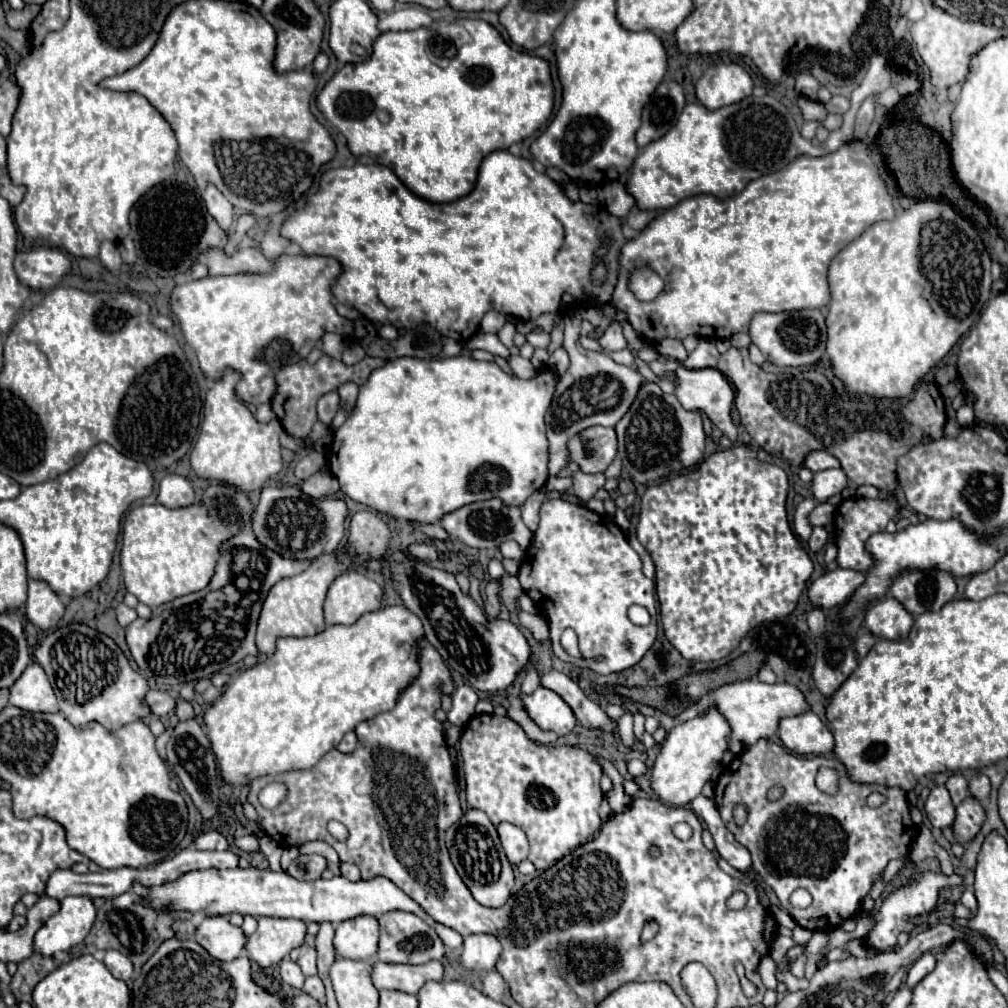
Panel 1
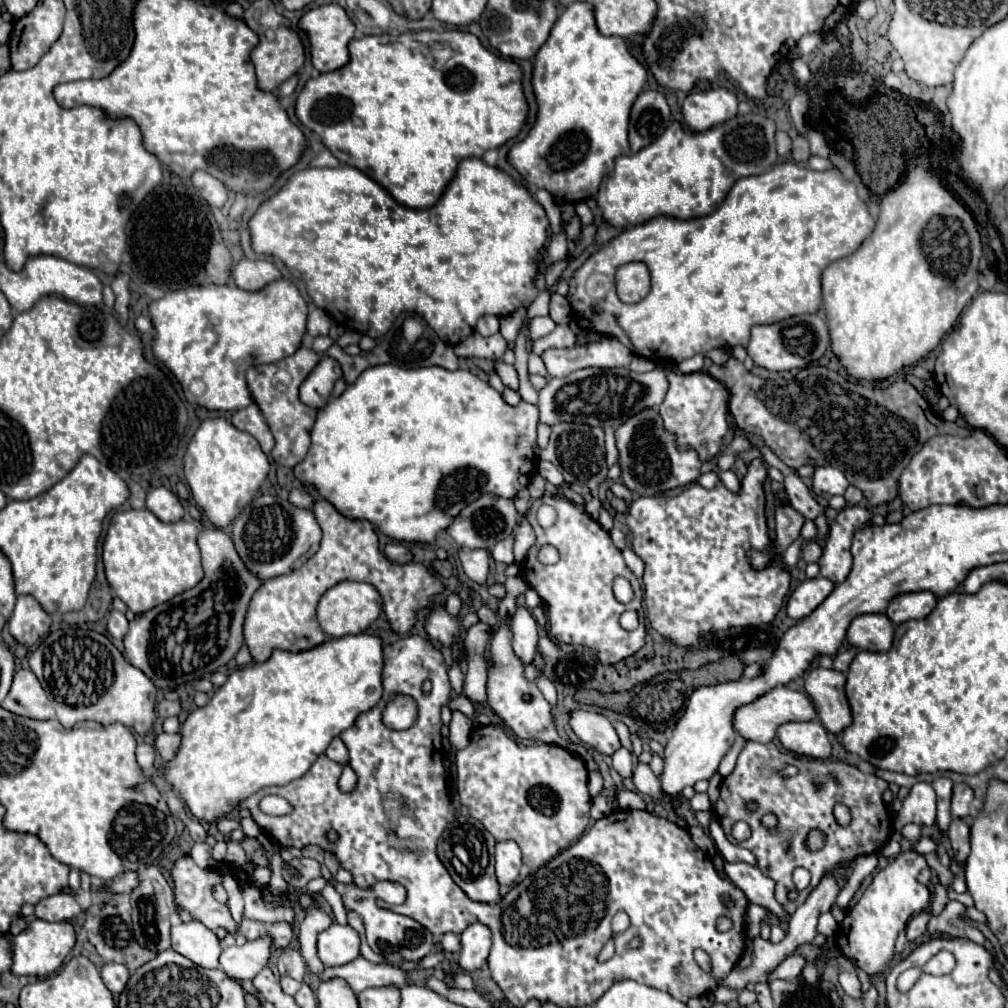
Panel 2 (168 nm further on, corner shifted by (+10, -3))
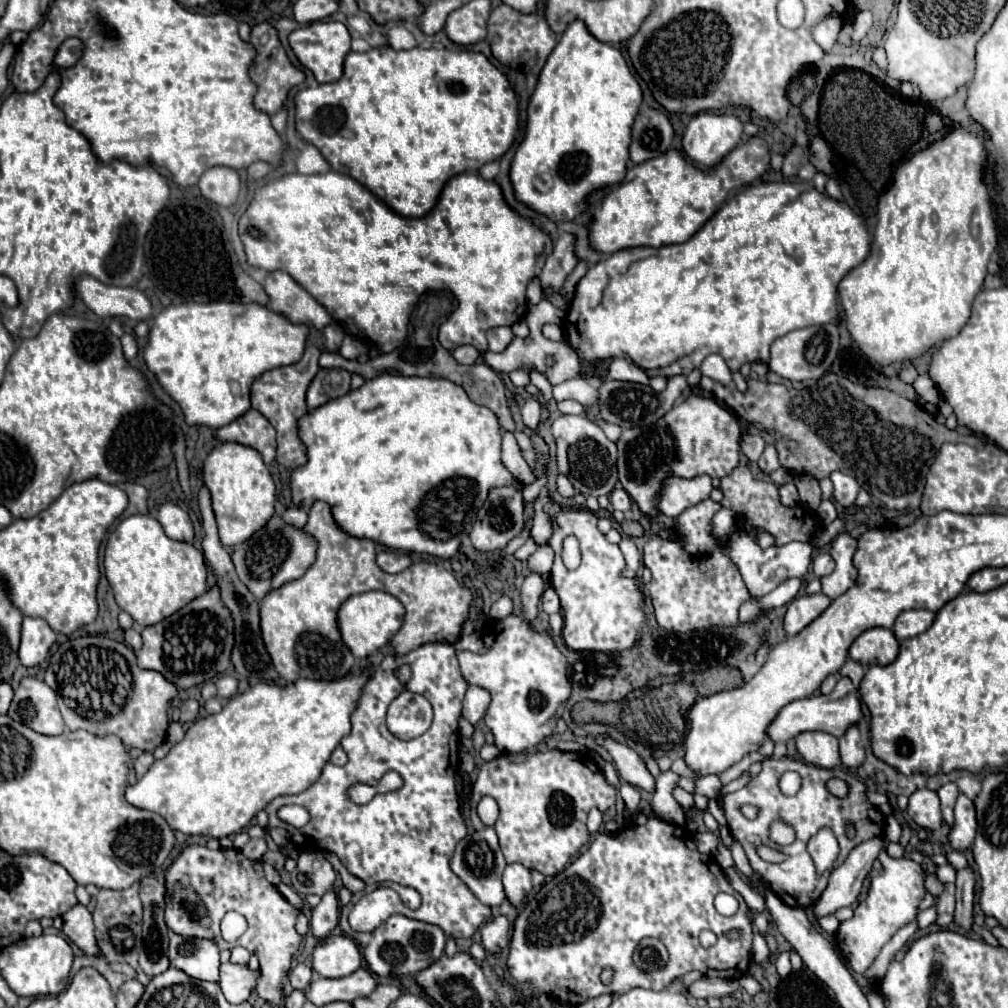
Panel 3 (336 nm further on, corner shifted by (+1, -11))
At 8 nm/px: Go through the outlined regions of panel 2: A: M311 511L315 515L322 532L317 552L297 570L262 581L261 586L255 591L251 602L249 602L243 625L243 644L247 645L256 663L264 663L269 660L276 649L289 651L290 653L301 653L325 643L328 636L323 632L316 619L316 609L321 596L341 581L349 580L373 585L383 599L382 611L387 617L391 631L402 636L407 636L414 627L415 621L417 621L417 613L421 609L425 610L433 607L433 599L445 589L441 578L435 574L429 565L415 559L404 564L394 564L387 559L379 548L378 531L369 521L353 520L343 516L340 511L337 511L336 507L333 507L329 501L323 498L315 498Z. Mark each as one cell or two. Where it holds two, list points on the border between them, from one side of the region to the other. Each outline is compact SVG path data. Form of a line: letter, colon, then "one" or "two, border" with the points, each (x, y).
A: one

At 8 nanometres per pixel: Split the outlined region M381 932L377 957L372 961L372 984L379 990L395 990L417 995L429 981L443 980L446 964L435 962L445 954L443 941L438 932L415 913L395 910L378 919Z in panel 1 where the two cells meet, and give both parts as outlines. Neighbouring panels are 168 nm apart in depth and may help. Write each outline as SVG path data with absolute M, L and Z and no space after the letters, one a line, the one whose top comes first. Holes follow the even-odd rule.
M395 910L387 912L378 919L381 932L378 942L378 952L376 961L387 964L426 964L433 960L441 960L445 954L443 941L438 936L438 932L426 921L421 920L415 913Z
M372 961L372 984L379 990L395 990L417 995L421 987L429 981L443 980L446 964L427 962L426 964L387 964Z

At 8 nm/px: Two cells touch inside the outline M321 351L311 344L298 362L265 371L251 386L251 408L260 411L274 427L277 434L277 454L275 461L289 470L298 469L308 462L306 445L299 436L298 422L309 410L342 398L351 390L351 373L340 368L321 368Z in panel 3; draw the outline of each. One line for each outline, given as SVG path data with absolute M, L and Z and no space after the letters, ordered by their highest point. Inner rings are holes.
M311 344L305 346L305 352L298 362L265 371L251 386L251 408L260 411L274 427L277 434L277 454L275 461L289 470L298 469L308 462L306 445L299 436L298 422L309 413L306 394L310 383L321 368L321 351Z
M320 368L306 394L308 410L317 409L332 399L342 398L342 395L346 395L350 390L349 371L340 368Z

